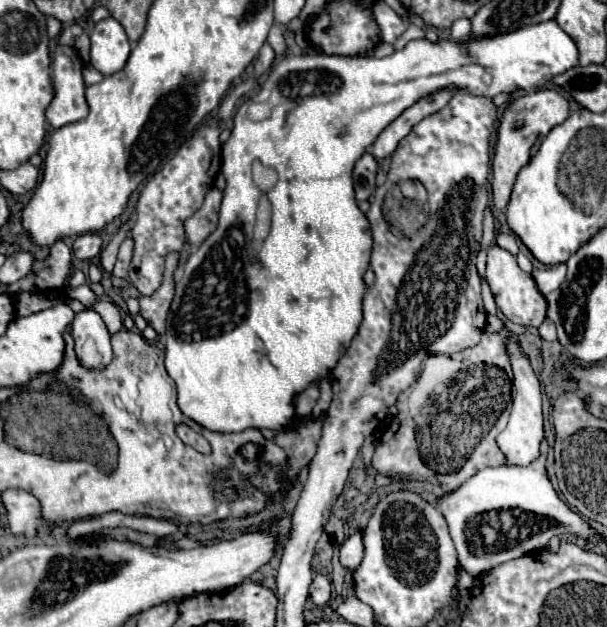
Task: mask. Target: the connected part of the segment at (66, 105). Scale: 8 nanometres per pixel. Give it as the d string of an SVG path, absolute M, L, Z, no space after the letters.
M58 46L52 62L54 100L46 110L46 118L52 128L60 128L70 122L78 122L88 116L88 104L84 98L86 84L82 80L82 60L74 48Z

